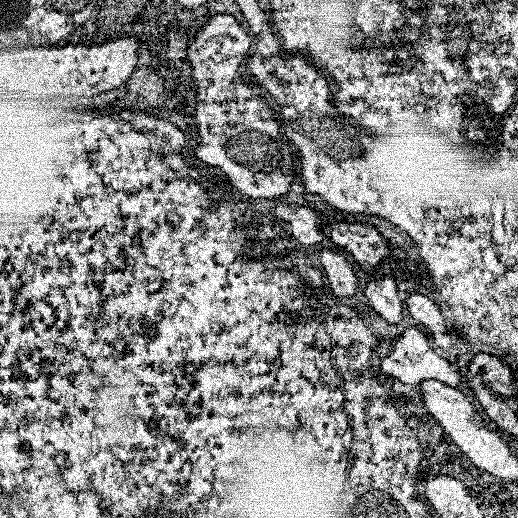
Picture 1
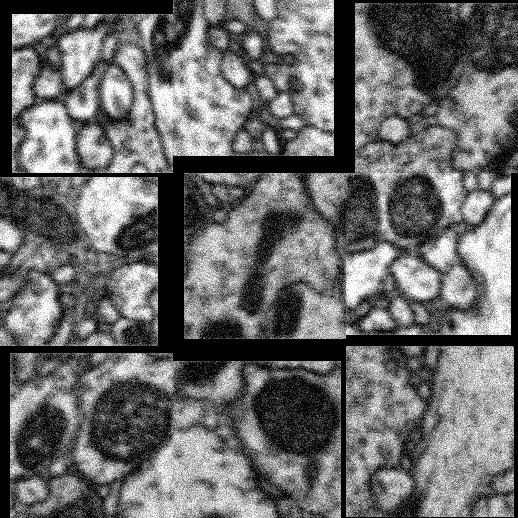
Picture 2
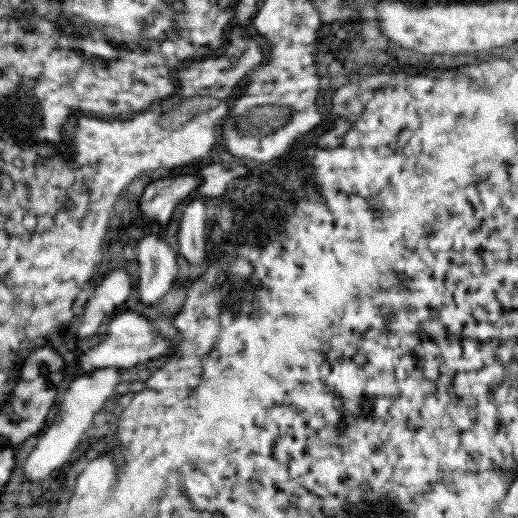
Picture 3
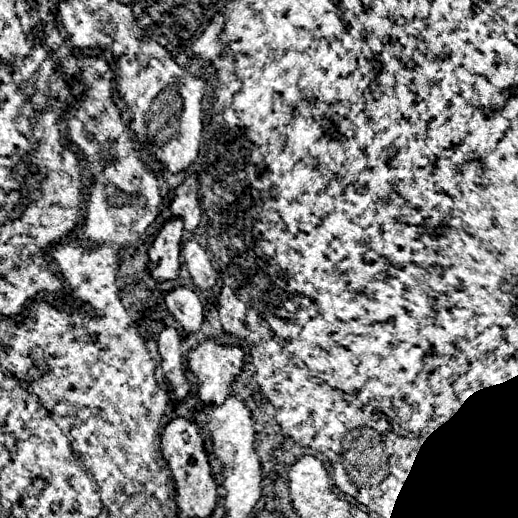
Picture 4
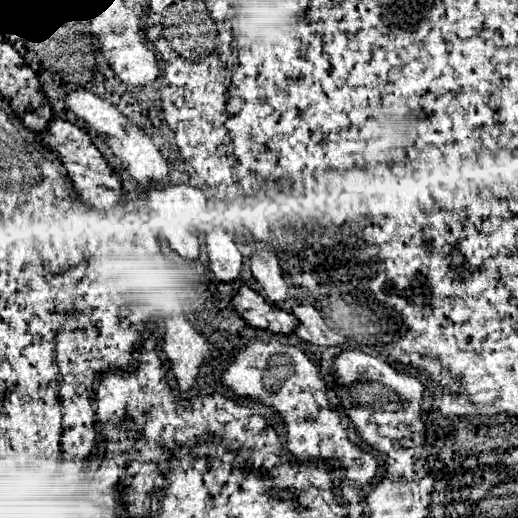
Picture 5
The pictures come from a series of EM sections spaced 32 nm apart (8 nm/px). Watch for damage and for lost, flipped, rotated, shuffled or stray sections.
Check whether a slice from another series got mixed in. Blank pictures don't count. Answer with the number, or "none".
2

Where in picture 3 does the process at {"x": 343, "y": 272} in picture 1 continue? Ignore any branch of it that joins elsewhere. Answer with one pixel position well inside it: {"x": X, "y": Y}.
{"x": 191, "y": 243}

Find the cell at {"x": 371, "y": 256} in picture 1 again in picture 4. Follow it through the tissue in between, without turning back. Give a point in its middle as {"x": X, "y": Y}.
{"x": 164, "y": 257}

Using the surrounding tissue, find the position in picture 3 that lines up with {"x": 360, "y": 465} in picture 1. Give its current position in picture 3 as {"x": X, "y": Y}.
{"x": 174, "y": 428}

